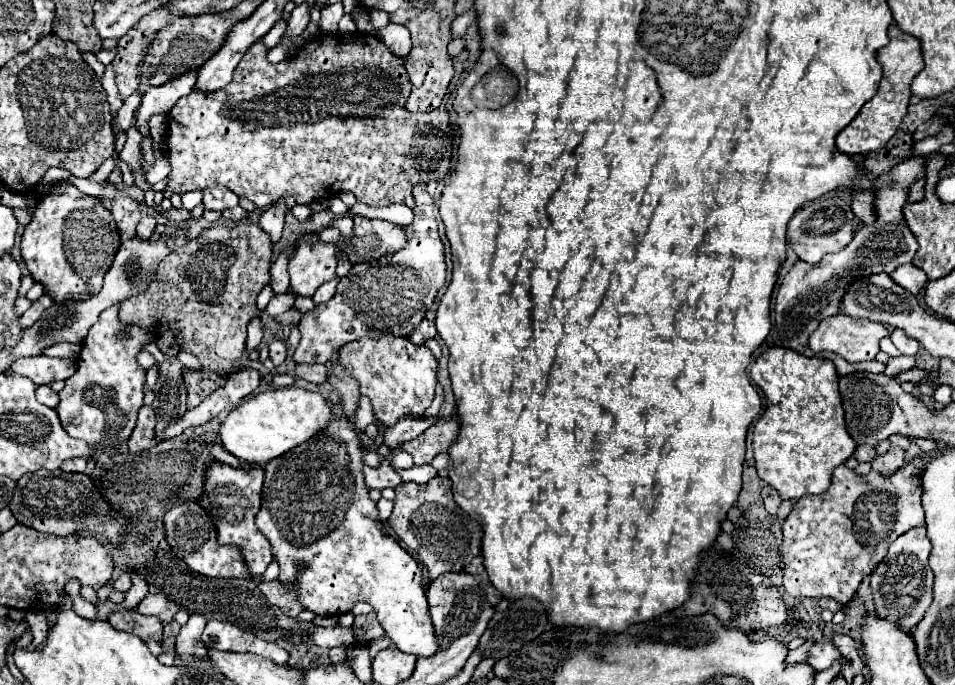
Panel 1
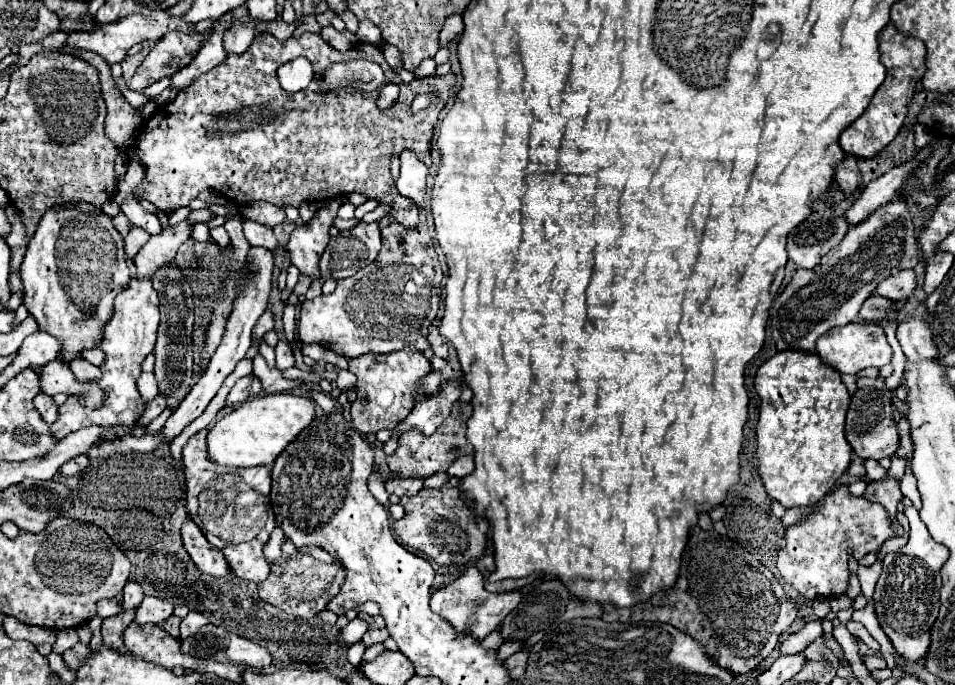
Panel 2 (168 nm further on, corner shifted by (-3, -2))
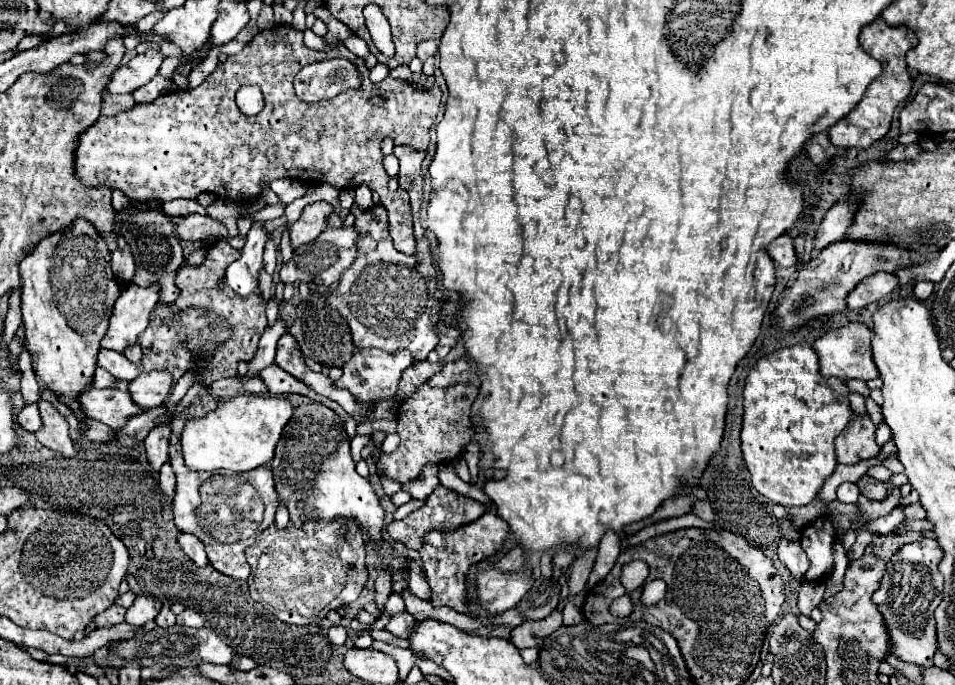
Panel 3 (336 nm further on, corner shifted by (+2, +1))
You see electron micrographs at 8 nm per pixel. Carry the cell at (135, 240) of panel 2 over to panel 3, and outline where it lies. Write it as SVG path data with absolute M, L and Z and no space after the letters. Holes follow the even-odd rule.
M126 245L124 249L116 249L112 253L112 271L114 271L114 279L118 279L122 285L130 283L132 277L134 277L134 257L132 257L132 251L130 247Z

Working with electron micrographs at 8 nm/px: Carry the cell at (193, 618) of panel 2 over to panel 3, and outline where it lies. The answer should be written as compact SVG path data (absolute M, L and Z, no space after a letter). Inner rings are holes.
M184 609L180 615L176 615L176 623L186 625L186 627L202 627L204 625L202 617L192 609Z

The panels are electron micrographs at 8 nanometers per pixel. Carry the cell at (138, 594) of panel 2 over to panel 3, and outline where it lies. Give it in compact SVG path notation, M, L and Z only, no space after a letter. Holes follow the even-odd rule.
M110 605L106 611L102 611L102 613L98 613L98 615L94 617L94 621L96 621L96 627L122 623L122 621L124 621L124 613L126 613L126 609L124 609L122 605Z

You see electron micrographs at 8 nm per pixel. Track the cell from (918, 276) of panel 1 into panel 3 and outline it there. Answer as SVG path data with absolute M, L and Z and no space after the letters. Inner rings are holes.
M882 271L874 273L874 275L862 279L862 283L858 283L858 287L854 287L854 291L850 291L850 295L846 297L846 305L850 309L866 307L866 305L876 303L882 297L890 295L896 287L898 287L896 275L882 273Z

